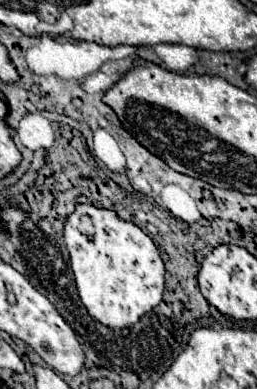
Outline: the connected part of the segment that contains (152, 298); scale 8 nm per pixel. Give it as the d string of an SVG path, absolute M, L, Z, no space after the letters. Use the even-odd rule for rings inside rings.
M82 207L68 215L64 223L64 241L70 251L70 261L76 277L76 287L82 303L94 319L110 329L134 325L146 311L162 301L164 293L164 263L154 241L132 221L118 217L114 209ZM92 213L94 233L84 235L78 229L80 215Z

